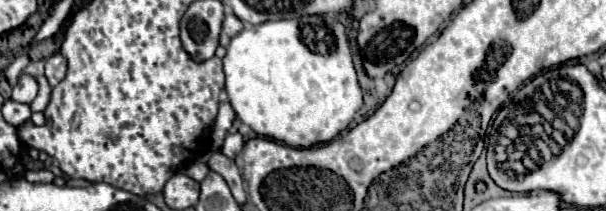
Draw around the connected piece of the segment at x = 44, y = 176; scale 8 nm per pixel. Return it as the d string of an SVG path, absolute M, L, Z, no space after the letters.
M27 171L25 179L31 181L31 183L51 183L53 173L51 171Z

